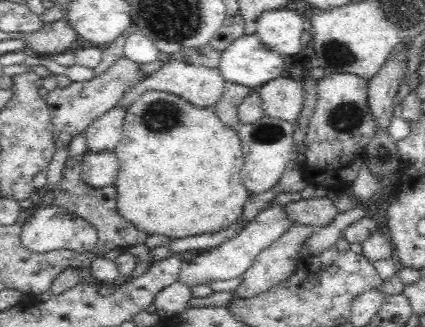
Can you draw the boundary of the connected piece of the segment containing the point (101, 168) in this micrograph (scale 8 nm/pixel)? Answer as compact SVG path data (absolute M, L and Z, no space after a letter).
M114 151L86 152L81 162L82 181L92 189L115 184L120 162Z

